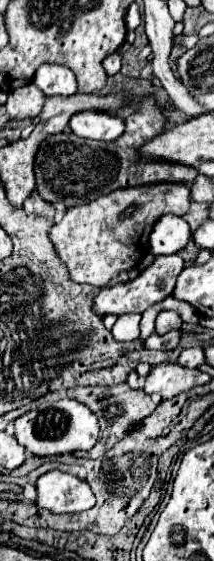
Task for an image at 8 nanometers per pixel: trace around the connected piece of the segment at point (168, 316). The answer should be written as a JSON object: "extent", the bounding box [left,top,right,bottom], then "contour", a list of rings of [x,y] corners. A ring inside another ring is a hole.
{"extent":[155,311,183,335],"contour":[[[161,311],[157,315],[157,319],[155,319],[155,329],[157,329],[159,335],[163,335],[163,333],[167,333],[171,329],[179,329],[181,323],[183,321],[181,321],[179,313],[175,313],[175,311]]]}

